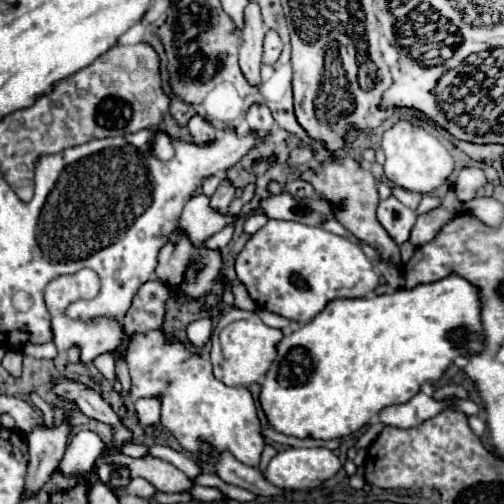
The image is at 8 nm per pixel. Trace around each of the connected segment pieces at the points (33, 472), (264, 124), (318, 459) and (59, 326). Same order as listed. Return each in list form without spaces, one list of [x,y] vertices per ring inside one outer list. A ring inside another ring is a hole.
[[[68,415],[62,423],[50,427],[50,429],[34,429],[28,435],[30,445],[30,467],[26,477],[26,493],[34,493],[46,483],[46,479],[52,475],[52,471],[58,469],[64,451],[66,441],[70,437],[72,423]]]
[[[252,105],[246,113],[246,121],[248,121],[250,131],[256,133],[256,135],[262,135],[262,137],[268,135],[274,127],[274,119],[272,119],[270,111],[262,105]]]
[[[326,447],[280,451],[264,471],[266,479],[280,489],[314,489],[342,469],[340,459]]]
[[[65,310],[62,313],[54,313],[50,311],[51,327],[52,327],[52,343],[56,345],[58,353],[66,353],[70,347],[78,347],[80,349],[80,359],[84,363],[94,361],[94,357],[106,352],[112,352],[123,341],[124,334],[120,321],[110,319],[110,317],[96,317],[92,321],[76,321],[66,317]]]

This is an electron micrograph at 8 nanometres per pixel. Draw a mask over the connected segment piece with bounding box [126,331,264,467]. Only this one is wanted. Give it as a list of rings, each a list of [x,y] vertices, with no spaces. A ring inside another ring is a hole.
[[[162,331],[134,333],[128,343],[128,369],[132,377],[132,399],[158,397],[162,403],[162,425],[172,431],[178,443],[198,453],[200,439],[210,443],[216,453],[230,451],[238,461],[258,467],[264,449],[260,421],[250,391],[246,387],[228,387],[212,375],[212,363],[192,355],[180,341],[166,343]]]

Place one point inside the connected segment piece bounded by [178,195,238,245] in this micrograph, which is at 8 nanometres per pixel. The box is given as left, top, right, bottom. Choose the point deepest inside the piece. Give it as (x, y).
(199, 221)

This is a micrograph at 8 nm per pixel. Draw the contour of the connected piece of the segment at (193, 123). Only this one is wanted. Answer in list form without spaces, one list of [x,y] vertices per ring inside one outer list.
[[[192,117],[188,123],[188,131],[196,145],[206,145],[218,139],[218,131],[210,123],[206,123],[202,117]]]

